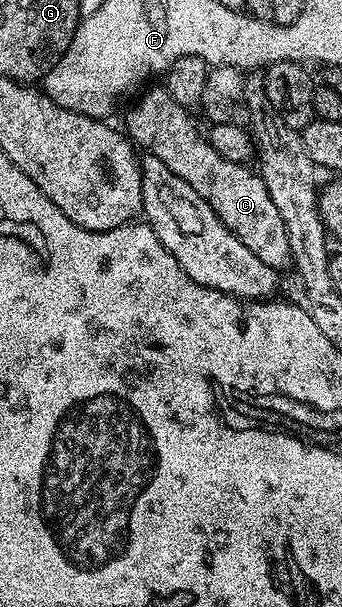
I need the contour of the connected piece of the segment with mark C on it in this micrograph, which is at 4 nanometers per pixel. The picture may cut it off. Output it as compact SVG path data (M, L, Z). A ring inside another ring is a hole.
M165 86L149 88L127 110L125 135L143 153L160 158L160 162L164 162L164 166L168 166L176 178L184 178L184 182L188 182L188 186L192 186L192 190L196 190L196 194L200 194L200 198L204 198L204 202L216 210L220 222L224 222L224 226L228 226L228 230L232 230L232 234L236 234L236 238L240 238L240 242L244 242L244 246L248 246L256 258L275 270L289 265L292 259L288 230L261 175L257 171L249 172L251 169L247 165L228 162L228 158L221 156L210 145L209 139L202 137L201 140L193 118L186 113L189 112L187 105L176 102Z

